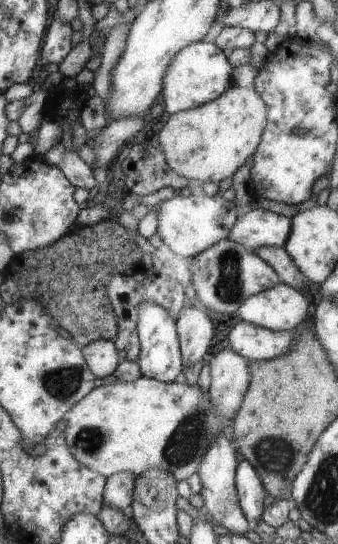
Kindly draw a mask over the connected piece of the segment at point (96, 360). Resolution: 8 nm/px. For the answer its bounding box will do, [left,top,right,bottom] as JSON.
[82,339,119,378]

